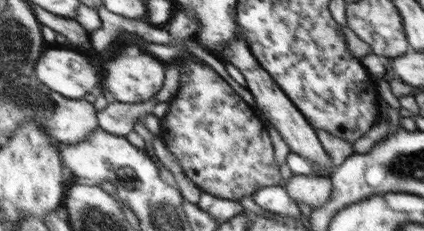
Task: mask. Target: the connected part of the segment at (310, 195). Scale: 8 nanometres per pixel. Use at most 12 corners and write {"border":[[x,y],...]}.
{"border":[[293,174],[285,189],[313,211],[330,198],[328,176]]}

